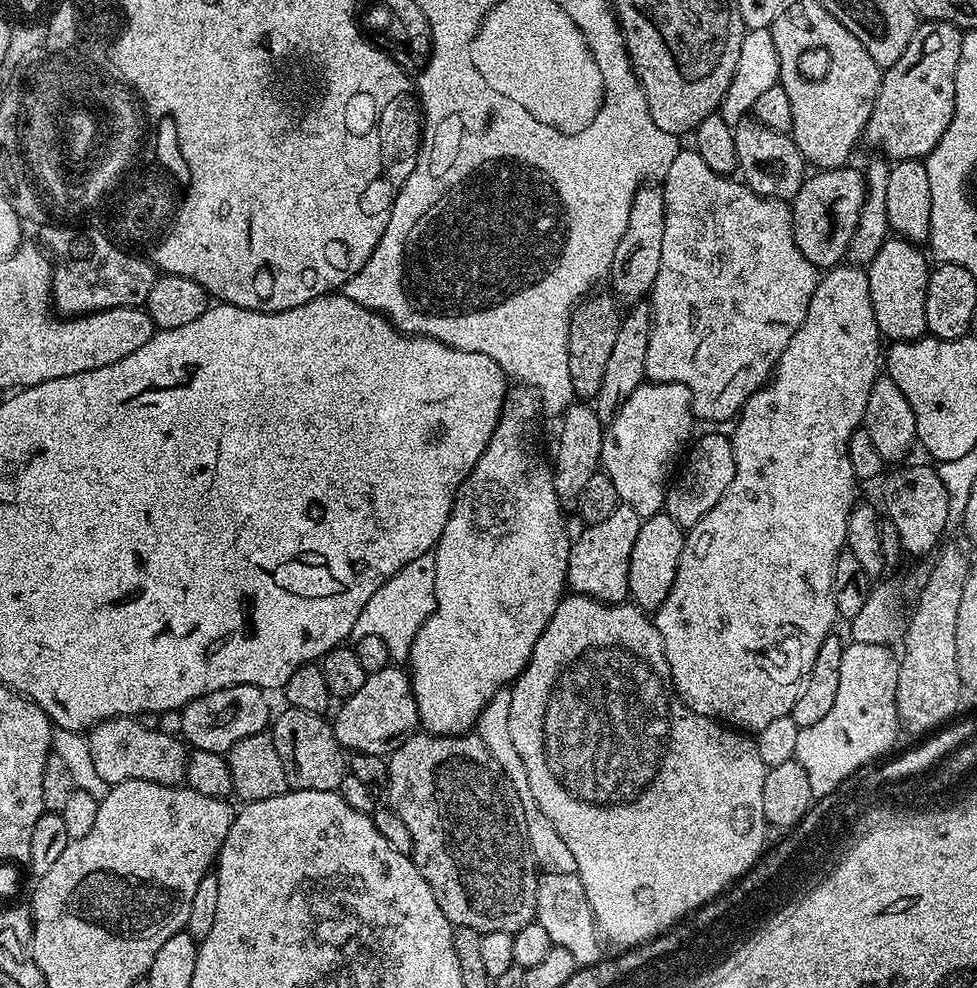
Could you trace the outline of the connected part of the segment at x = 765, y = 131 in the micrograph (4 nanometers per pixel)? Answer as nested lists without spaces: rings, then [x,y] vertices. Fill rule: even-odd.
[[[745,118],[733,127],[734,150],[738,150],[736,167],[743,183],[759,196],[790,202],[806,179],[806,161],[788,132],[776,132],[759,124],[754,118]]]

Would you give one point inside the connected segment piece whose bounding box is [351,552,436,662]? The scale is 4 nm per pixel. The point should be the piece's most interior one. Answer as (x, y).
(396, 611)

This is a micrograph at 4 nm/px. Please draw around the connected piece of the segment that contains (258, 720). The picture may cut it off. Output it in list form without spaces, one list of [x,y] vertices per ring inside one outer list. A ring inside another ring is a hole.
[[[235,684],[194,698],[181,711],[180,736],[195,750],[210,750],[227,754],[234,742],[265,731],[270,724],[265,689],[253,684]]]

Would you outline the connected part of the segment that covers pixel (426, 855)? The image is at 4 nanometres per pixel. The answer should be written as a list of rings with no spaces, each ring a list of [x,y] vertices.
[[[420,730],[413,734],[406,742],[398,745],[387,757],[387,762],[387,807],[394,809],[398,814],[398,818],[402,818],[402,822],[406,822],[406,830],[410,830],[410,838],[412,839],[412,850],[410,853],[412,861],[418,866],[422,878],[426,878],[430,890],[434,890],[434,898],[438,898],[438,906],[442,906],[442,914],[446,914],[448,921],[453,926],[473,928],[481,932],[481,934],[486,932],[514,933],[522,930],[522,926],[533,923],[536,918],[536,881],[538,879],[538,869],[536,859],[532,857],[530,842],[526,834],[526,814],[522,810],[522,802],[518,798],[514,786],[508,781],[508,776],[498,766],[498,762],[494,762],[494,758],[490,758],[490,750],[486,750],[486,746],[480,740],[480,737],[475,734],[433,736],[430,732]]]

